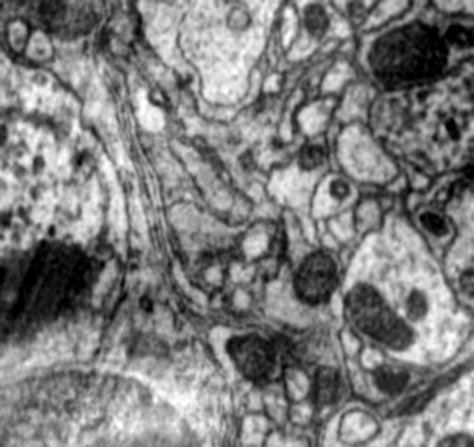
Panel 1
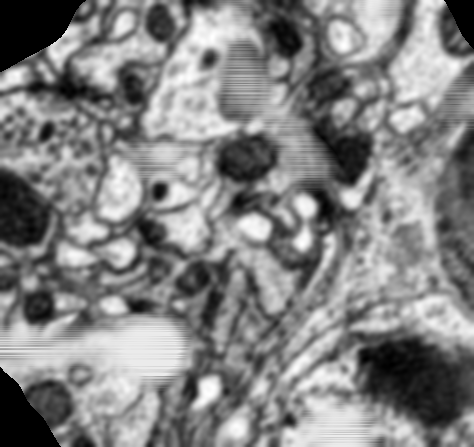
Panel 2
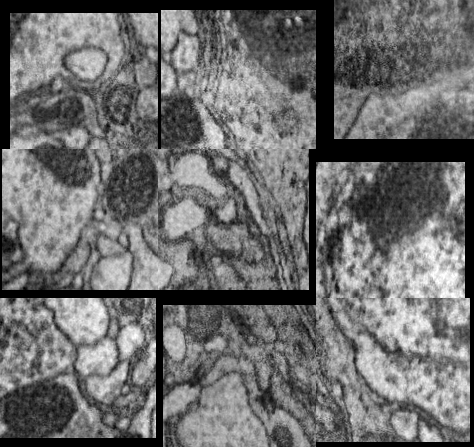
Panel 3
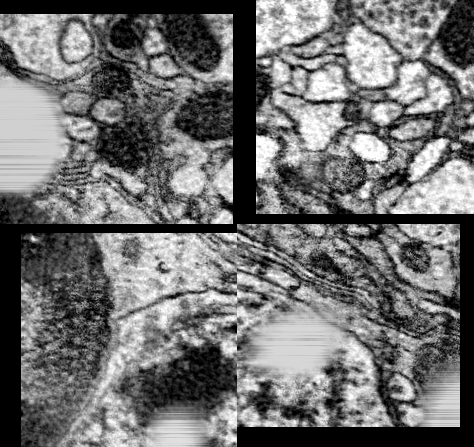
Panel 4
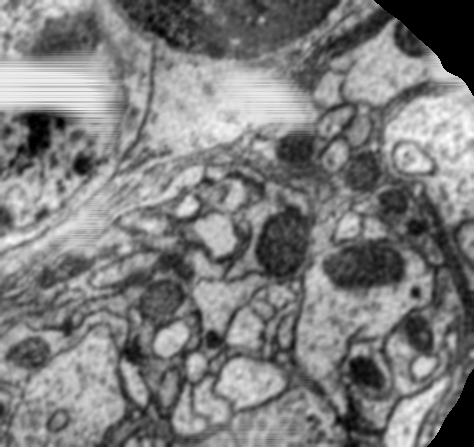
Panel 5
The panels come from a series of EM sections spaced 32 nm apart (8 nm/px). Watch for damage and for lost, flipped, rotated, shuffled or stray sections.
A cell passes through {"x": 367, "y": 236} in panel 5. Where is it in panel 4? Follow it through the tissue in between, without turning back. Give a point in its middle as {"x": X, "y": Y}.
{"x": 154, "y": 43}

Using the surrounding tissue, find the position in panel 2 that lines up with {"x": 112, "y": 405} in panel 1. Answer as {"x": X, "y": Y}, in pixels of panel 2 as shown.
{"x": 468, "y": 248}

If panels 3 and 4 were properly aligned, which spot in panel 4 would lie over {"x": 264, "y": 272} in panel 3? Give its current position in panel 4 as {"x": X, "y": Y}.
{"x": 269, "y": 232}

